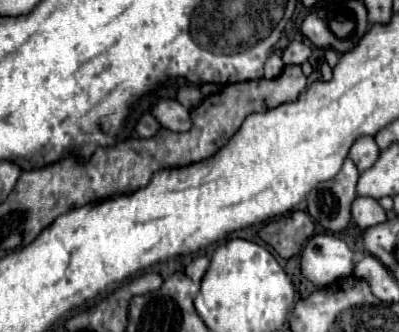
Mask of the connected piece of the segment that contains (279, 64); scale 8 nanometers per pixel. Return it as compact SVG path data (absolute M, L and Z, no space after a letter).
M271 54L269 58L267 58L267 62L265 62L265 78L269 80L269 78L275 78L275 76L279 76L281 74L281 70L283 70L283 60L281 60L281 56L277 56L277 54Z

